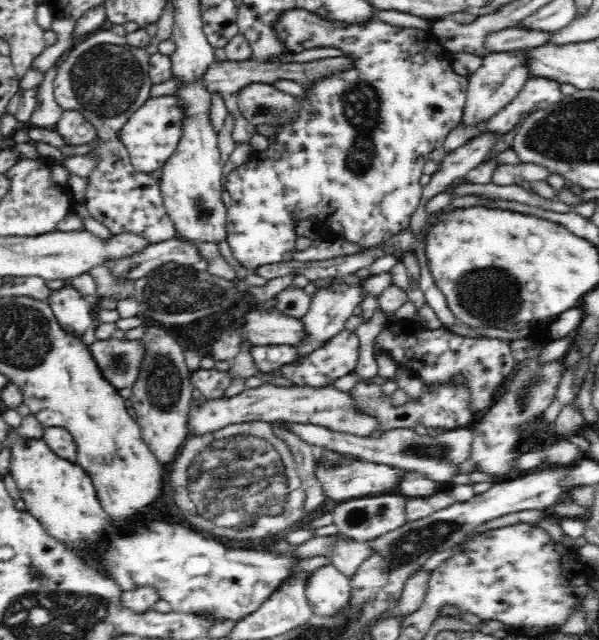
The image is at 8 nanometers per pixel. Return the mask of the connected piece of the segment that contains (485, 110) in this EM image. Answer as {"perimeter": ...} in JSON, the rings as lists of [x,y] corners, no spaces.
{"perimeter":[[[524,49],[493,52],[482,57],[479,68],[468,76],[462,123],[483,124],[483,122],[487,122],[491,116],[501,112],[522,91],[522,86],[528,78],[526,52],[524,52]]]}

